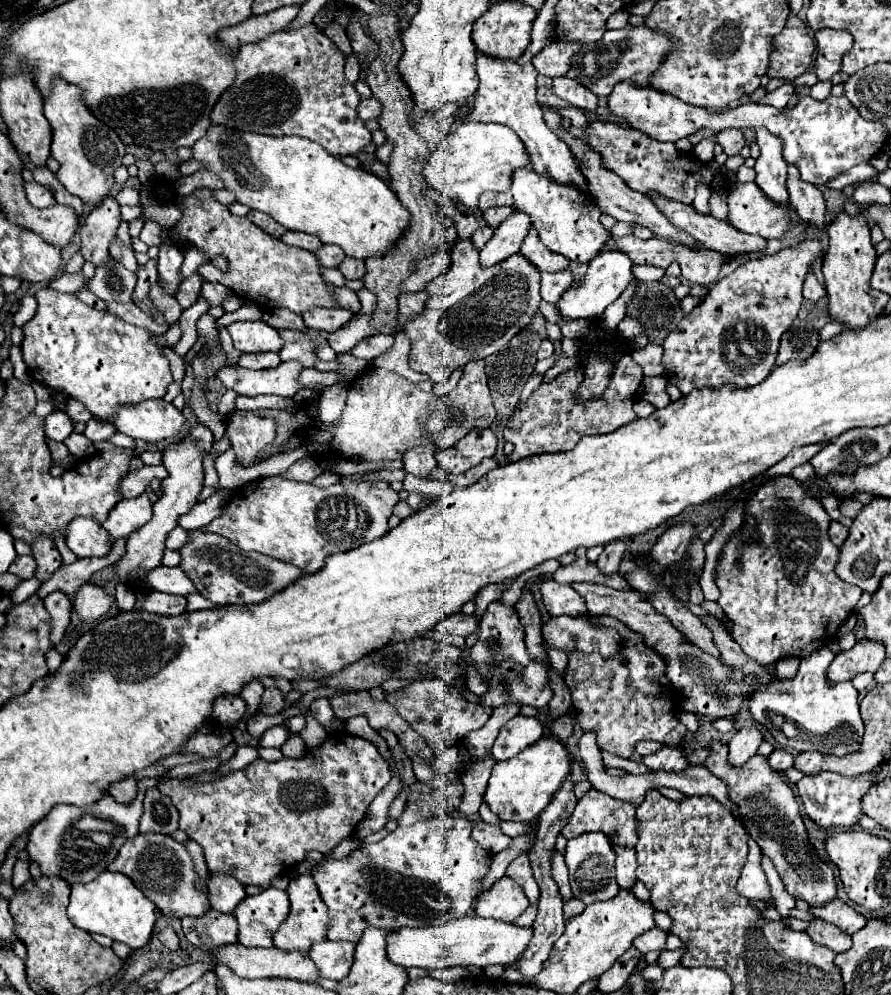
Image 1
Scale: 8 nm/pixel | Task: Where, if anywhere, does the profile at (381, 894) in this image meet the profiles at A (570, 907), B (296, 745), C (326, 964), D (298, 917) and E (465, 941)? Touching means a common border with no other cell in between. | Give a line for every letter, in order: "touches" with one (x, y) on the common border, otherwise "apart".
A: apart
B: apart
C: touches (341, 939)
D: touches (323, 902)
E: touches (428, 925)

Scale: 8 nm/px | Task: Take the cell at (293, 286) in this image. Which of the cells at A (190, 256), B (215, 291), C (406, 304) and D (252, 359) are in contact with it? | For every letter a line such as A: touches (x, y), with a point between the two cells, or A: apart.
A: touches (199, 250)
B: touches (221, 284)
C: apart
D: apart

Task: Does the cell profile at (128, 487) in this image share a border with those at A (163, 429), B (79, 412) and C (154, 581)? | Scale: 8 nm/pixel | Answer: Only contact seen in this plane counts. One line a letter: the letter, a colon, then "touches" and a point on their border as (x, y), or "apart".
A: apart
B: apart
C: apart

